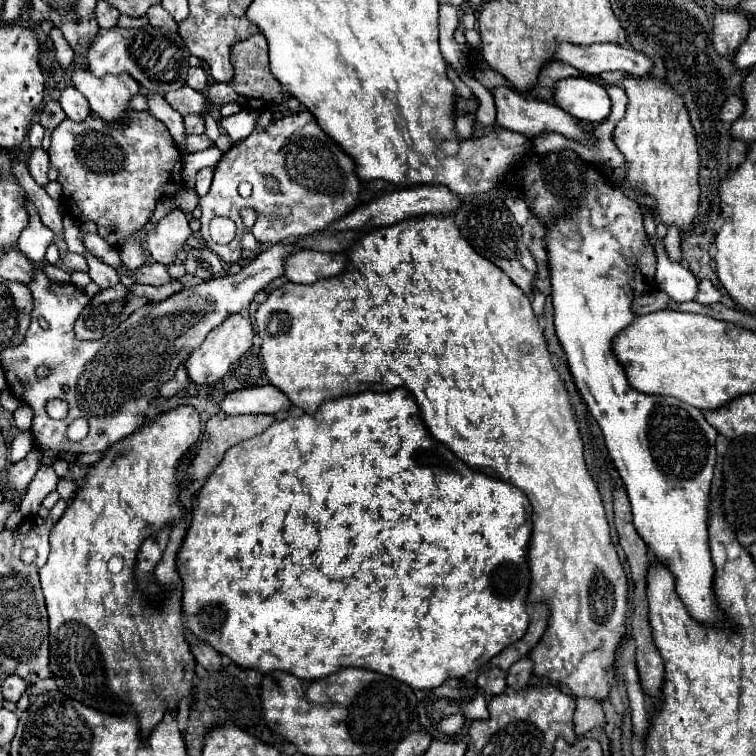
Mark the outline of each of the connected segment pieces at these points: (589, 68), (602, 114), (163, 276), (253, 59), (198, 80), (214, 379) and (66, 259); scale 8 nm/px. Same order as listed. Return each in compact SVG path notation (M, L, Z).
M562 43L556 47L558 61L578 67L590 77L598 77L602 71L624 71L632 77L646 77L654 69L654 61L632 47L600 43L600 45L570 45Z
M586 77L558 81L554 99L560 109L564 109L576 119L584 119L590 123L606 121L612 109L606 87Z
M162 263L142 265L138 271L134 271L134 277L138 279L138 283L144 283L144 285L164 285L164 283L174 281L168 275L168 269L162 267Z
M256 33L252 37L248 37L242 43L236 43L232 47L232 65L234 65L234 77L230 79L230 83L212 83L206 91L206 97L210 99L210 103L214 103L214 107L220 107L224 103L240 103L242 107L250 109L250 105L274 105L280 101L290 99L290 95L286 91L282 91L280 83L274 79L274 75L270 73L270 65L268 65L268 43L266 37L262 33Z
M190 67L188 69L188 77L186 77L186 85L192 87L194 91L206 91L210 83L210 77L208 77L208 71L204 67Z
M230 315L230 319L226 319L222 327L216 327L214 331L210 331L204 343L188 357L186 361L188 377L198 385L218 383L230 371L230 367L252 347L252 337L254 337L254 329L250 319L244 315Z
M66 253L62 257L62 265L68 271L88 271L88 263L86 263L84 255L78 255L78 253Z

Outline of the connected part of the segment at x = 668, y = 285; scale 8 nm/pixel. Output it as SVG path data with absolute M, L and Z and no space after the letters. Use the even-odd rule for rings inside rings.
M662 241L656 243L656 259L658 259L658 269L654 279L658 289L666 291L674 301L692 301L698 293L698 281L692 275L692 271L682 267L680 263L670 261L664 253Z

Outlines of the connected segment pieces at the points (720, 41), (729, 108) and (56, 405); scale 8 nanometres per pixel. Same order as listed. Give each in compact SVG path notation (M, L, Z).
M718 11L714 17L712 45L718 55L734 57L738 47L746 41L748 33L750 33L750 23L742 13Z
M730 97L730 99L724 101L724 105L720 109L720 119L726 121L726 123L732 123L742 115L742 111L744 111L742 99L740 97Z
M53 399L47 403L47 412L52 419L64 419L68 415L68 403L64 399Z

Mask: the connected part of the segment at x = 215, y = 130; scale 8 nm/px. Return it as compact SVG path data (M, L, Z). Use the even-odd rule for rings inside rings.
M202 115L202 117L204 117L204 123L206 123L206 135L210 137L212 143L216 143L216 139L220 135L220 127L218 127L216 119L212 115Z

